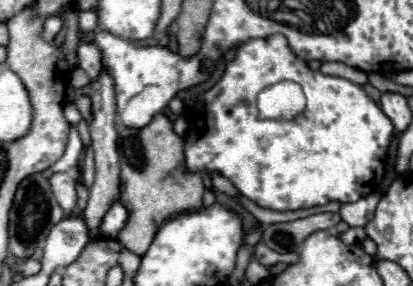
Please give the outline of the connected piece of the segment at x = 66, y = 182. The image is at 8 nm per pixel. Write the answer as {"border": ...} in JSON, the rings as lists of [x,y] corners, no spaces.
{"border":[[[67,172],[63,174],[53,174],[49,178],[51,182],[51,190],[59,202],[59,206],[63,208],[65,216],[67,218],[75,218],[79,216],[79,210],[77,210],[77,192],[75,192],[75,178]]]}

